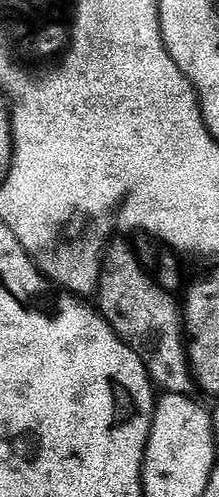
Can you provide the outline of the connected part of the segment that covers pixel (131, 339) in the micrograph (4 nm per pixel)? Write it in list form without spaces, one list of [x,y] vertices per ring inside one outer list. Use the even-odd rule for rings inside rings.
[[[110,244],[104,254],[95,294],[96,308],[117,336],[135,351],[135,355],[139,355],[143,367],[149,372],[149,380],[158,390],[192,394],[195,382],[189,367],[187,337],[183,332],[183,313],[178,298],[157,284],[138,260],[136,252],[125,245]]]

